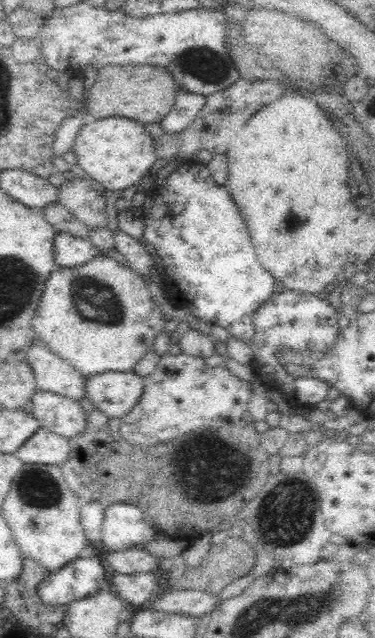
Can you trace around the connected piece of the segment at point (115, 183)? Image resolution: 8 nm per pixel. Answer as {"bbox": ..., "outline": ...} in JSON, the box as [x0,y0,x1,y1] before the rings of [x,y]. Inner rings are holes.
{"bbox":[72,117,159,191],"outline":[[[105,117],[86,122],[76,136],[72,151],[77,164],[91,179],[99,181],[109,191],[125,190],[139,183],[149,173],[153,162],[159,157],[156,144],[144,128],[144,124],[125,117]]]}

